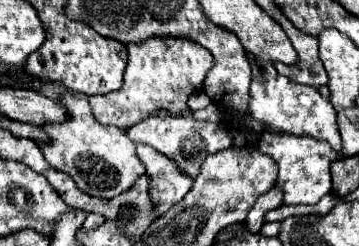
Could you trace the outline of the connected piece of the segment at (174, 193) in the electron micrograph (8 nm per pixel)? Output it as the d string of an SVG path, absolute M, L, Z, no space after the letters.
M135 143L135 151L151 177L151 199L155 203L155 213L163 215L187 195L193 187L193 179L183 173L173 159L145 143Z

